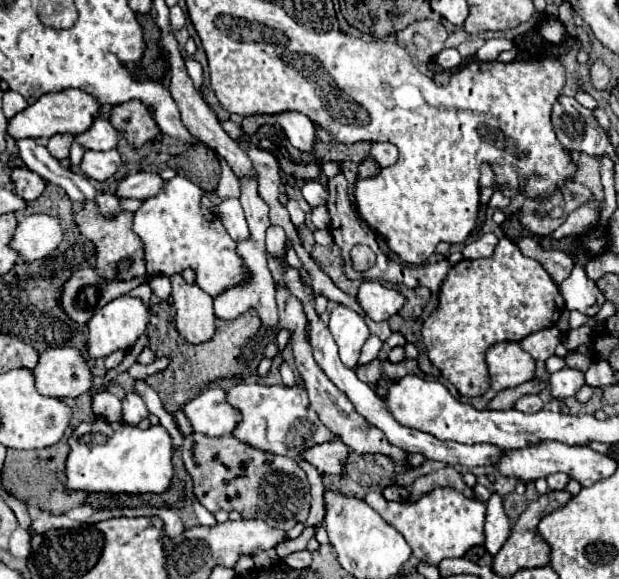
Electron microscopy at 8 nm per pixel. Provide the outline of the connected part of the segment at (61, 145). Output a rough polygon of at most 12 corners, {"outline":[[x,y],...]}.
{"outline":[[57,134],[49,139],[47,149],[57,159],[69,157],[71,134]]}

